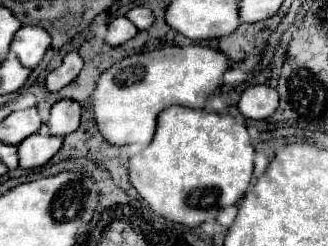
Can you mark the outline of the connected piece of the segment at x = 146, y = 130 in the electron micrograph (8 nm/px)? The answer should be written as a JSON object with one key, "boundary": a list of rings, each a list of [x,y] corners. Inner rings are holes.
{"boundary":[[[169,46],[123,58],[97,78],[93,92],[93,118],[97,130],[105,142],[113,146],[149,144],[163,108],[173,104],[203,108],[207,96],[221,86],[227,68],[227,56],[205,46]]]}

